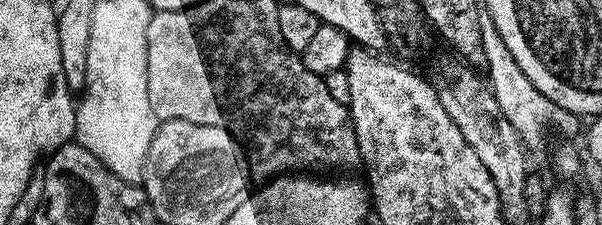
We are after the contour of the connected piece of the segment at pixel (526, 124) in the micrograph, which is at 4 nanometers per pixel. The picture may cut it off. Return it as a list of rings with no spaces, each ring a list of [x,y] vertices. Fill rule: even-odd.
[[[496,32],[482,33],[485,68],[489,70],[487,80],[490,89],[499,103],[504,116],[515,128],[516,134],[520,136],[522,143],[533,151],[541,147],[545,142],[545,129],[549,126],[556,128],[563,134],[573,134],[579,128],[580,117],[571,113],[567,109],[559,109],[553,101],[547,100],[545,96],[527,79],[519,64],[515,63],[515,58],[511,56],[502,37]]]

